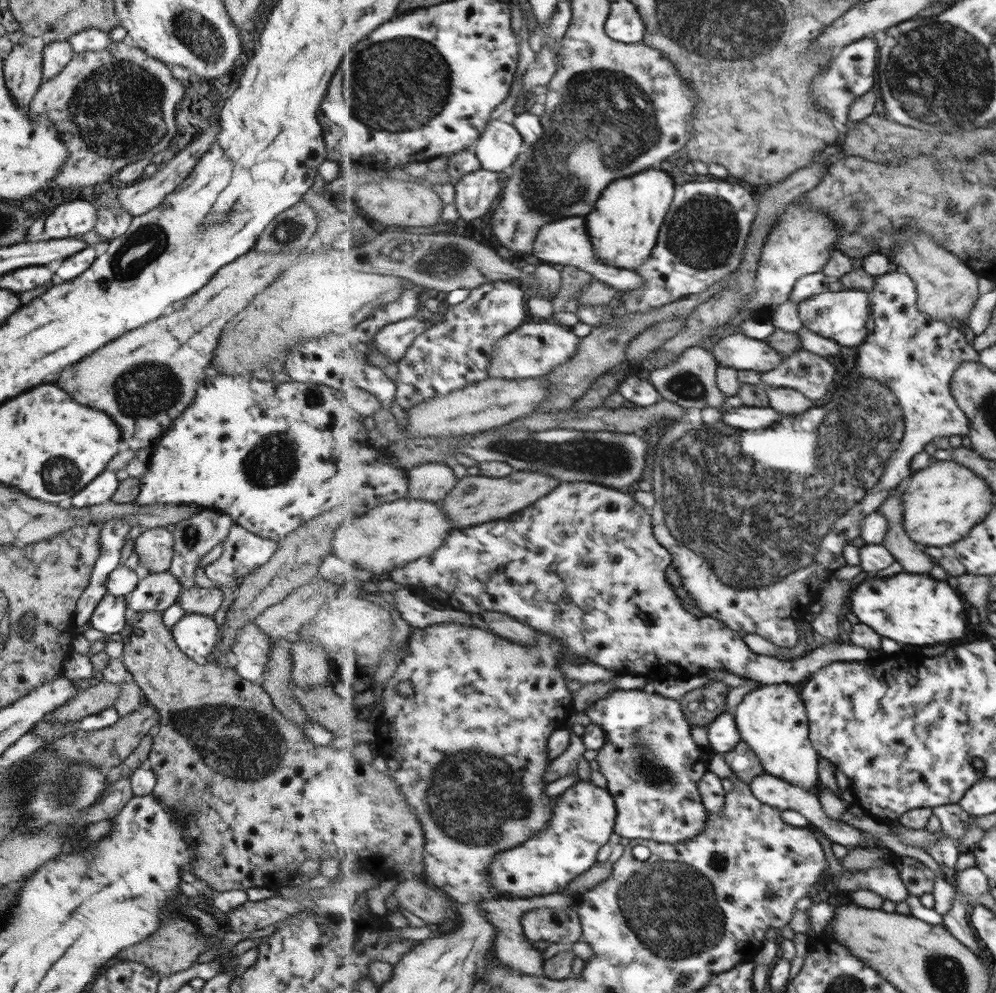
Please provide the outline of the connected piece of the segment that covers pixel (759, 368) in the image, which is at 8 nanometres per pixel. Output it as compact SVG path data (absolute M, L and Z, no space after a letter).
M743 333L721 338L712 350L716 365L760 373L773 370L783 363L785 358L767 342L755 340Z

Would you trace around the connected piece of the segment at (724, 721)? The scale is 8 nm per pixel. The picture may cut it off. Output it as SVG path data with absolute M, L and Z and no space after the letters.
M734 713L720 714L707 727L713 753L731 752L742 741Z

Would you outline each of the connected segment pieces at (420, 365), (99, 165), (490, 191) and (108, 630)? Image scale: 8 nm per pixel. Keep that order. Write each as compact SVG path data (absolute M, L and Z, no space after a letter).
M498 280L474 288L464 301L450 306L445 316L436 317L427 333L415 340L406 357L397 364L397 402L409 410L426 400L490 379L491 356L499 340L531 322L527 310L529 296L519 280Z
M128 40L112 42L107 48L103 50L85 51L81 53L73 53L71 60L55 75L53 78L48 78L38 86L30 103L25 107L27 116L29 118L37 118L37 116L47 116L51 120L51 126L59 132L59 138L67 150L67 158L59 168L59 174L55 174L55 178L51 178L49 188L56 187L67 189L85 188L85 186L93 186L94 184L101 185L108 182L112 174L126 164L131 164L136 160L143 160L143 158L156 157L159 152L162 152L168 147L169 141L177 133L175 124L174 110L178 105L179 100L183 96L184 90L181 81L177 80L168 69L168 65L163 64L160 60L151 58L147 53L140 48L135 47Z
M481 168L466 174L456 185L456 207L465 221L483 218L500 200L505 177L499 172Z
M106 594L93 609L87 624L91 628L109 635L118 633L123 628L127 616L125 599Z

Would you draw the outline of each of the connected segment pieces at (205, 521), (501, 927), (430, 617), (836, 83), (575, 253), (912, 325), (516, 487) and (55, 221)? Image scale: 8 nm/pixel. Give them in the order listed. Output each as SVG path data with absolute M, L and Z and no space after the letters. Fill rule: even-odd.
M213 510L199 511L193 516L179 520L169 527L173 539L173 552L168 571L176 576L176 582L181 585L179 592L189 590L195 585L193 582L193 571L202 556L205 556L211 548L219 545L222 538L227 536L229 527L234 524L226 514Z
M553 894L539 895L534 898L511 898L499 897L498 899L485 899L480 902L480 906L488 920L496 926L497 929L497 945L495 946L495 956L502 963L505 963L511 970L518 970L523 974L546 976L544 971L544 962L541 958L542 951L533 946L532 942L526 938L522 925L522 918L526 912L538 908L553 908Z
M407 586L397 589L391 597L397 605L397 609L402 613L401 617L412 629L425 628L447 621L459 621L492 631L479 613L459 612L448 607L435 610L433 606L429 606L427 600L425 602L421 600L419 596L407 589Z
M869 36L841 48L820 75L817 75L810 86L812 97L816 104L826 108L833 115L835 122L842 127L847 127L849 113L858 98L873 90L875 86L875 74L878 72L878 59L880 58L881 46L877 44L875 37Z
M579 216L561 218L544 224L539 231L538 238L536 238L534 242L534 252L531 254L531 259L536 262L550 263L558 267L575 266L619 291L638 289L642 287L646 281L642 277L642 274L639 274L636 270L611 266L603 259L600 259L598 257L598 252L595 250L593 241L591 240L587 221L584 217Z
M892 267L885 274L875 276L877 286L871 292L870 304L876 327L866 343L858 352L857 365L852 370L853 374L843 378L841 388L847 390L845 398L835 398L835 406L825 408L811 408L807 414L784 415L771 428L755 430L741 430L729 426L725 421L719 421L708 425L703 422L696 424L691 422L675 422L663 432L663 438L656 444L653 454L652 482L655 504L652 518L654 534L668 551L671 551L673 563L681 573L683 587L691 594L696 606L710 617L723 621L727 626L736 630L741 636L748 634L760 634L763 638L784 646L793 648L799 640L797 624L803 620L805 614L809 614L810 602L820 601L820 586L834 573L847 565L843 548L850 544L851 540L861 537L864 517L874 512L879 512L880 506L890 495L893 489L904 486L913 475L911 462L919 454L923 453L925 446L931 444L935 438L943 436L959 436L970 434L970 418L961 410L951 391L951 382L954 381L954 372L965 362L980 362L980 353L972 344L965 340L963 326L959 326L952 319L935 320L927 317L918 309L917 284L908 275L899 269ZM767 468L781 468L791 472L779 472L779 470L767 470Z
M513 471L510 475L501 478L491 478L485 475L468 475L460 479L457 488L447 496L443 508L451 518L455 518L455 528L467 528L471 524L487 522L505 518L509 514L518 513L523 508L535 504L539 498L547 496L552 490L559 486L559 479L553 475L539 471Z
M84 199L59 202L48 212L42 232L45 239L77 237L92 230L98 206Z

